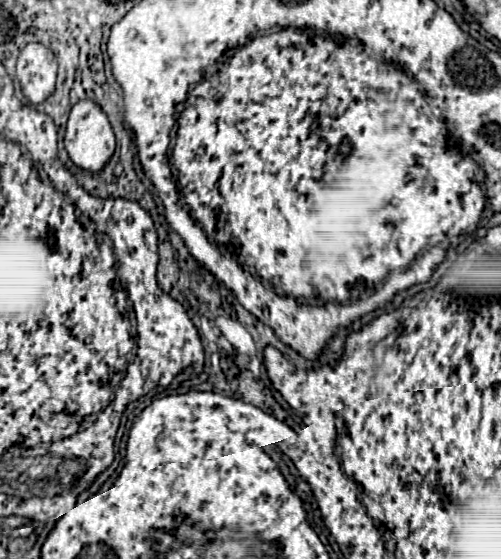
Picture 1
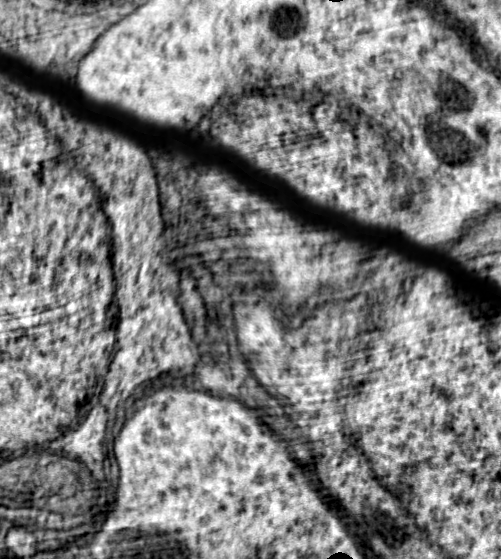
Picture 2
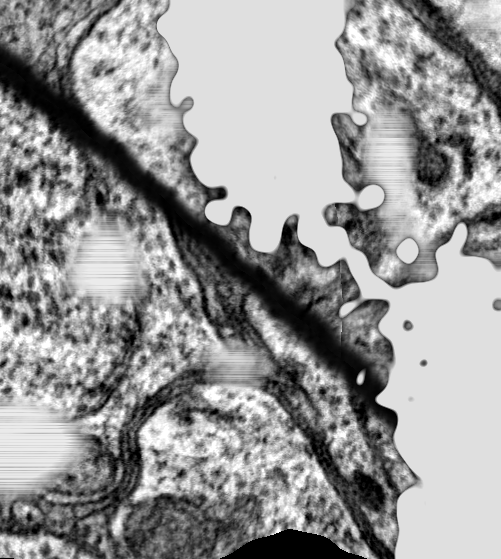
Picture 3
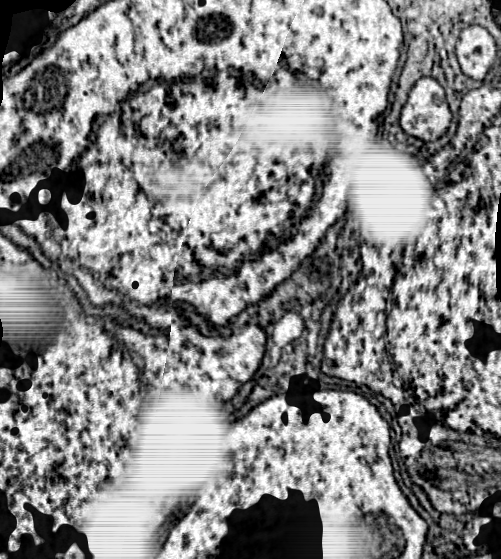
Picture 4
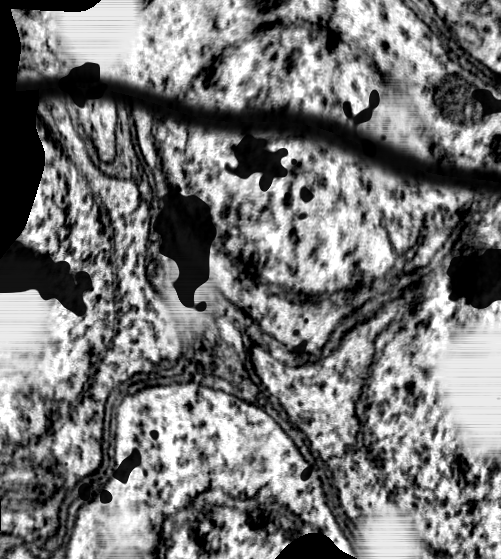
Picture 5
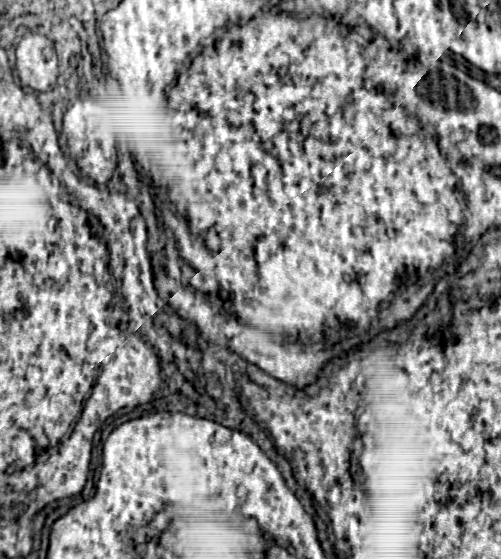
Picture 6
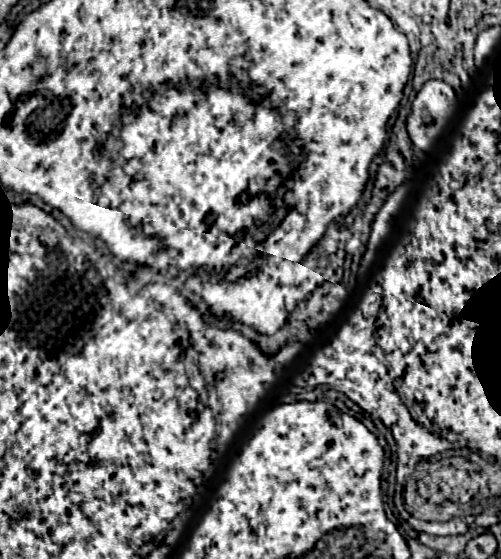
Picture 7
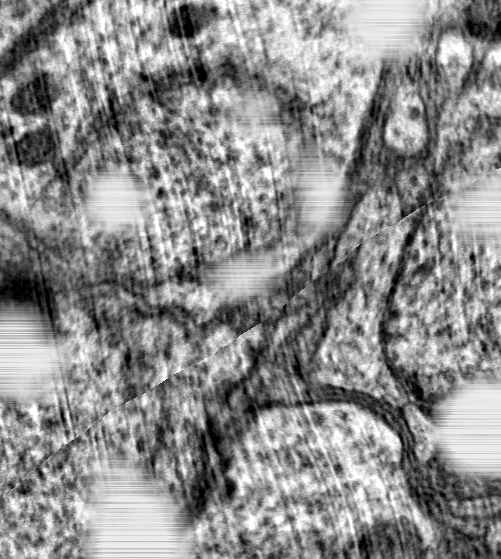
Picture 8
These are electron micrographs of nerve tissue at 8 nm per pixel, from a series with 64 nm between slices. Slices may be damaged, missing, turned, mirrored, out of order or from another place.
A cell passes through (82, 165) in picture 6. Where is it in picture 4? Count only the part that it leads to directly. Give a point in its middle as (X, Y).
(426, 117)

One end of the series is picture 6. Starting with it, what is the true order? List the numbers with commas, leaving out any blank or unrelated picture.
6, 5, 1, 4, 8, 2, 7, 3

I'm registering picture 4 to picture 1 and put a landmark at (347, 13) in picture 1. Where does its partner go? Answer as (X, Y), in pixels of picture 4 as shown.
(163, 48)

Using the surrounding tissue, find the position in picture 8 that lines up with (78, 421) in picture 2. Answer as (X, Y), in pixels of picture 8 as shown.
(431, 414)

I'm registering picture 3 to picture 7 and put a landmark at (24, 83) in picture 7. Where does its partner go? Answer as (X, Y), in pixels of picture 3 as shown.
(457, 128)

